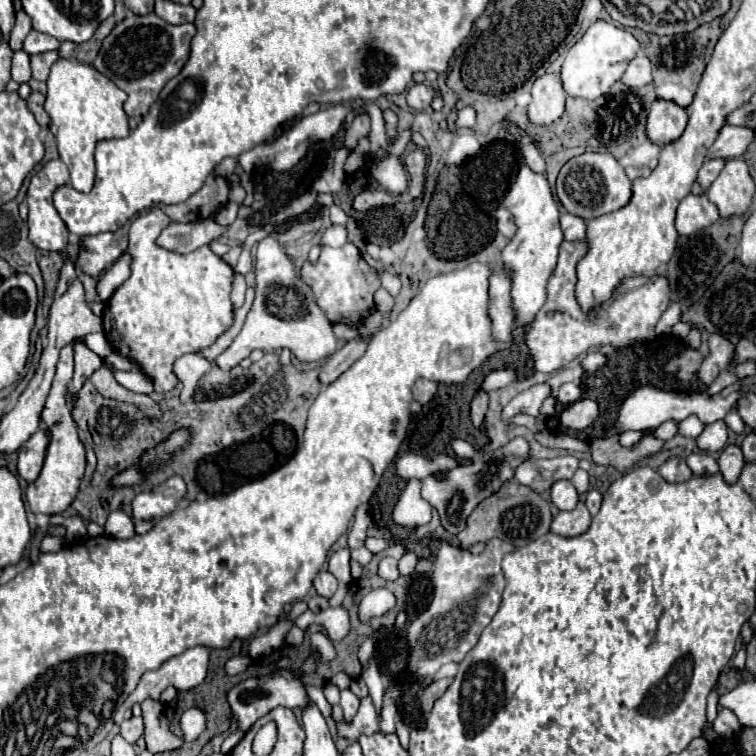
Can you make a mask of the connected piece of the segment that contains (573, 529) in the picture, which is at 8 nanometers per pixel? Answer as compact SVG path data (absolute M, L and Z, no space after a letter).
M579 502L575 506L575 510L559 512L553 518L551 532L559 534L559 536L579 536L579 534L587 532L589 524L591 524L591 514L589 514L585 502Z

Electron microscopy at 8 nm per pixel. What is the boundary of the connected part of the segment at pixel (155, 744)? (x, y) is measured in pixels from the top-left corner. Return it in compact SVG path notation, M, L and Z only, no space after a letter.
M147 698L141 702L141 710L143 710L143 720L145 720L145 742L147 742L149 752L157 754L157 752L181 748L183 740L177 738L169 730L169 720L163 712L161 702Z

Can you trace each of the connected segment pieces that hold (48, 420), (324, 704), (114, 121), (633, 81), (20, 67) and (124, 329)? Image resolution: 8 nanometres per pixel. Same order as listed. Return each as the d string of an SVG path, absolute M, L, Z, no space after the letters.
M57 376L53 380L49 398L41 412L41 422L45 424L45 430L49 434L49 446L47 446L43 470L41 470L39 478L33 484L29 484L27 494L25 494L27 504L35 514L39 514L39 512L41 514L57 514L57 512L63 512L65 508L69 508L69 504L77 496L79 484L85 474L85 446L79 438L77 424L71 416L71 410L67 408L65 392L67 392L67 384L63 378Z
M307 684L305 685L305 690L307 690L309 700L315 702L315 704L321 708L323 716L325 716L325 718L331 718L331 704L327 702L327 698L325 698L325 694L323 694L323 688L321 688L321 686L313 686L313 684Z
M59 58L51 66L51 74L47 78L45 112L57 126L59 158L67 164L71 174L71 186L75 190L89 192L93 188L95 144L105 138L123 138L129 134L127 114L123 110L125 100L127 94L117 88L107 76L97 72L91 64Z
M643 54L635 56L629 62L629 66L627 66L627 70L625 70L625 74L623 74L621 80L627 86L631 86L631 88L639 88L639 86L651 84L653 82L653 66L651 66L649 58L643 56Z
M19 50L13 54L13 68L11 68L11 78L19 84L29 82L31 78L31 68L29 68L29 54Z
M159 208L131 224L127 248L133 256L131 276L113 292L103 310L103 330L113 352L133 360L153 382L157 394L171 392L177 386L179 380L173 372L177 358L209 348L233 324L233 268L209 246L189 254L161 248L157 238L169 224L171 220Z

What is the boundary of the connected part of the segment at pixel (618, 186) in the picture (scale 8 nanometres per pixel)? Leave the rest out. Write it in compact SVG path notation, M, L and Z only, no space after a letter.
M585 152L579 156L573 156L557 176L555 192L559 196L559 202L563 208L575 216L581 216L585 220L591 220L595 216L615 212L621 206L625 206L631 198L631 182L625 174L625 168L605 152Z

